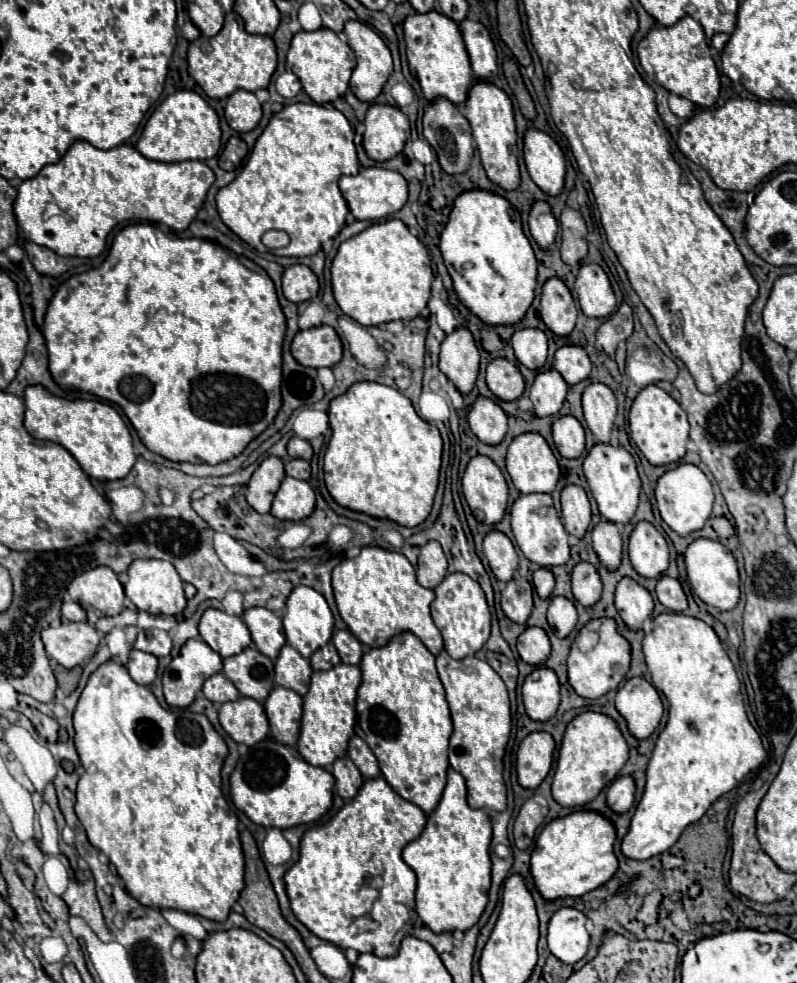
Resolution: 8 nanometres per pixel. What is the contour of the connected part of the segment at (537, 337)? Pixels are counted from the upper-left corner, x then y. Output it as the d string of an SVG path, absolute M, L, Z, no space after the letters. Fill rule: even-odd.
M521 329L511 339L515 357L527 369L539 371L547 361L547 337L539 329Z

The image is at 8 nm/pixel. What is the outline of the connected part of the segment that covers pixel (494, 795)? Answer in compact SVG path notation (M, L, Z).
M445 651L437 657L437 673L445 687L445 699L451 709L453 733L449 739L449 765L467 781L467 803L473 809L503 811L507 791L503 783L503 755L511 735L511 707L505 683L481 659L451 659Z

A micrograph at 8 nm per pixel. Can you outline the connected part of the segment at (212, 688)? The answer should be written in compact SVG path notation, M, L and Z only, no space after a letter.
M217 673L203 683L203 695L213 703L227 703L235 701L239 697L239 691L223 673Z

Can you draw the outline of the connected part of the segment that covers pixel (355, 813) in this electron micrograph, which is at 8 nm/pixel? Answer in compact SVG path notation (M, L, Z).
M383 777L367 779L359 793L345 803L323 827L307 829L301 837L299 861L285 873L285 889L295 917L319 939L329 941L341 949L355 949L357 953L373 953L377 957L391 957L397 953L401 939L411 933L417 921L413 869L403 861L401 851L407 843L417 839L425 827L425 813L397 795Z

